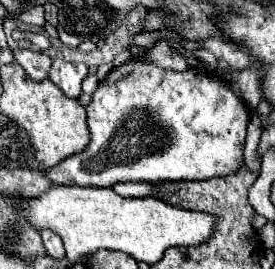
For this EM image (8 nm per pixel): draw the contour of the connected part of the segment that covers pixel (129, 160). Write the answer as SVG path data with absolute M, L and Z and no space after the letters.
M131 59L121 67L115 67L95 89L91 103L87 105L87 125L91 141L89 145L59 165L47 171L55 185L81 185L81 187L113 187L121 181L195 181L227 177L241 169L243 147L249 123L249 109L245 101L229 87L217 73L187 69L183 73L167 71L151 61Z

